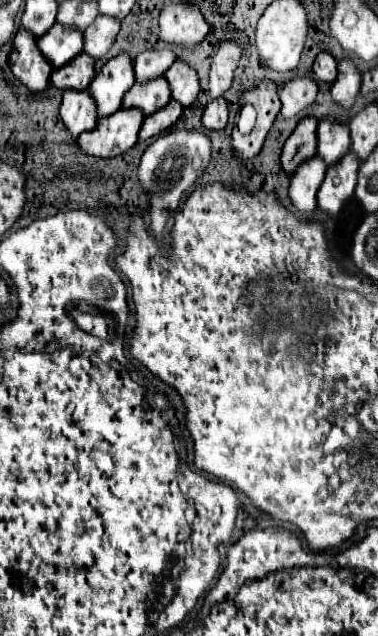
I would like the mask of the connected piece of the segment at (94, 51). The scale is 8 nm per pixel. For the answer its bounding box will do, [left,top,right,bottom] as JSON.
[84,16,120,60]

